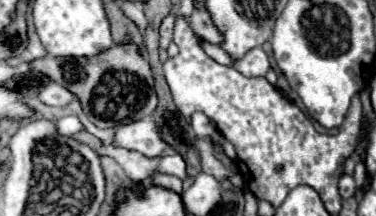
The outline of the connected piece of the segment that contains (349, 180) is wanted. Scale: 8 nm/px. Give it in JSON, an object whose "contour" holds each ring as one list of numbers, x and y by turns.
{"contour":[[342,175,338,187,340,187,340,195,342,195,342,199,350,199,350,197,354,195,354,189,356,189,356,185,354,185,354,177,350,177,350,175]]}

